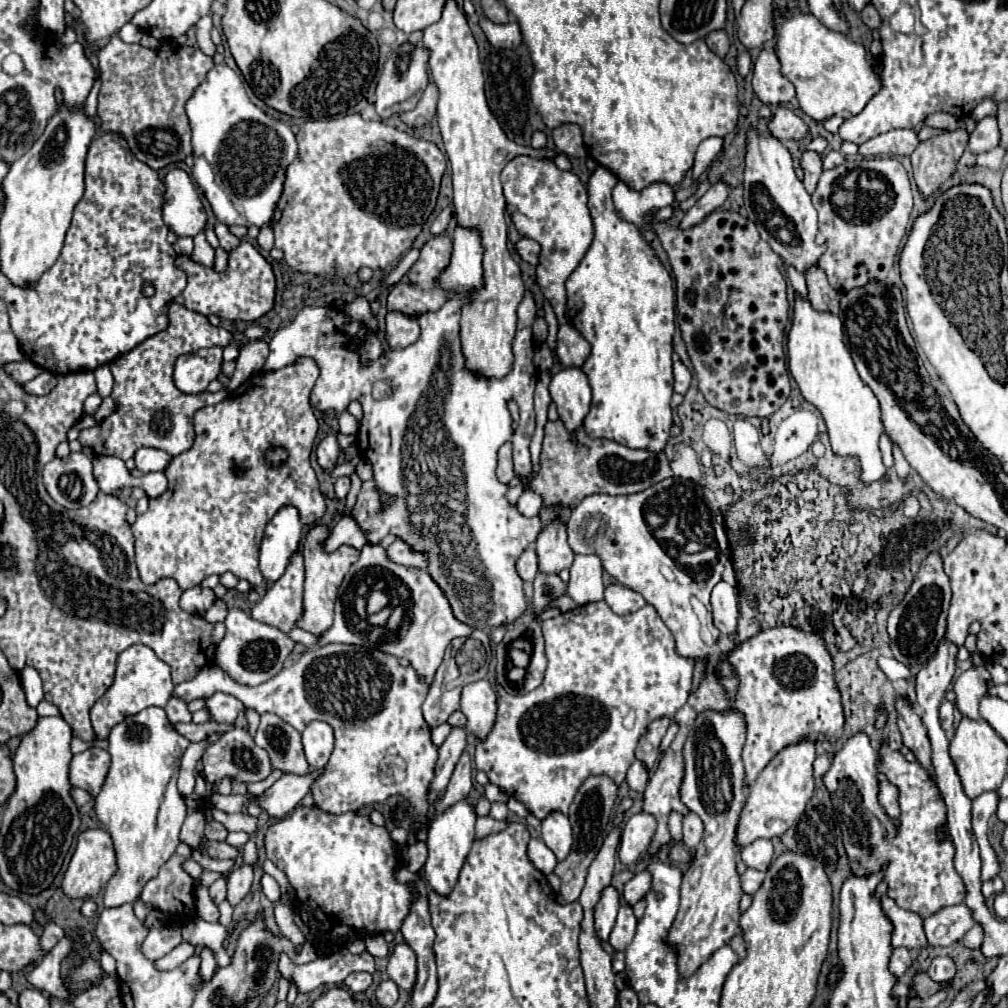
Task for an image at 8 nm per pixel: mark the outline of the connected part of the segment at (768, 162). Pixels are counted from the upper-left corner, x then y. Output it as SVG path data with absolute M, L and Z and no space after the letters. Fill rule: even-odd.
M758 129L748 133L748 153L746 153L746 171L744 171L744 207L748 219L754 221L760 237L776 251L786 265L792 265L796 271L806 273L810 267L818 265L824 247L816 243L818 235L818 215L810 201L808 191L802 181L796 179L792 157L788 149L778 141L762 137Z

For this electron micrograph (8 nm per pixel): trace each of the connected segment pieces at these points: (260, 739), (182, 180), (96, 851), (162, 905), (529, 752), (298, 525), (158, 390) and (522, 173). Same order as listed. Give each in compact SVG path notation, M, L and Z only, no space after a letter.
M268 713L260 717L254 741L268 751L274 769L292 775L306 775L310 771L304 749L300 747L300 733L278 715Z
M172 169L164 177L164 205L162 205L162 217L170 231L174 231L178 237L196 237L206 227L206 213L200 201L200 195L190 179L190 175L184 169Z
M88 829L78 835L76 851L70 859L70 865L62 879L62 891L70 899L84 899L84 897L96 897L100 889L108 883L108 879L116 871L116 853L112 847L112 839L104 829Z
M182 843L174 851L174 855L160 867L160 873L148 879L138 895L142 903L148 907L168 913L174 919L196 917L194 907L194 879L184 871L184 861L190 859L192 847Z
M596 601L596 603L588 603L582 607L576 607L572 611L566 611L554 619L548 619L542 623L542 633L544 633L544 653L548 659L548 667L544 673L544 681L540 687L536 687L534 691L526 693L526 695L510 695L504 691L502 685L496 685L498 691L498 719L496 725L492 729L492 733L488 735L486 741L476 745L476 755L474 755L474 763L476 769L484 771L490 779L492 785L500 787L508 797L514 797L516 801L522 801L526 805L526 809L538 817L544 819L544 815L552 813L552 811L562 811L566 813L580 783L588 777L588 775L598 775L598 773L606 773L612 779L616 779L616 783L622 783L626 777L628 767L634 763L636 755L634 749L640 741L640 737L648 731L648 725L654 719L660 717L674 717L674 713L686 703L690 689L692 689L692 671L694 671L694 659L682 657L674 651L674 637L670 633L670 629L664 625L664 621L660 619L660 615L656 613L656 609L652 605L644 605L640 611L630 613L630 615L616 615L606 601Z
M294 505L282 507L266 525L260 545L260 571L268 583L274 583L284 575L288 555L296 551L302 539L302 521Z
M174 301L168 303L168 329L148 337L132 351L120 355L110 363L114 375L114 389L110 397L114 399L116 407L112 415L100 423L100 427L96 425L90 429L82 429L78 441L84 447L92 449L94 455L118 455L122 459L132 457L140 447L162 449L168 455L180 455L188 451L196 437L192 427L194 411L224 401L228 397L228 391L226 389L220 389L218 393L202 391L196 395L180 393L172 383L174 363L184 353L192 353L196 349L214 345L227 347L235 342L231 332L210 325L210 321L204 315L190 311Z
M518 155L508 161L500 173L500 179L504 185L506 209L516 231L522 237L538 241L542 245L542 251L546 253L546 261L540 261L536 269L538 285L544 297L550 301L556 317L562 321L566 315L564 283L582 261L594 237L586 187L574 173L558 169L554 161L526 155Z

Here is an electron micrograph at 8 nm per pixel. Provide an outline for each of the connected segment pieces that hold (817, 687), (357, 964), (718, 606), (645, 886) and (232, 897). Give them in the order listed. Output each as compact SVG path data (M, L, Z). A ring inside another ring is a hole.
M784 625L764 629L728 653L728 663L738 669L740 689L746 689L744 703L750 705L752 717L746 717L750 727L750 743L744 745L744 787L750 787L758 773L784 747L802 739L826 737L836 743L844 729L844 711L840 691L834 681L832 657L822 635L800 627ZM804 665L804 667L800 667Z
M340 947L330 955L314 959L312 963L294 965L286 953L280 953L278 967L286 979L292 979L298 985L298 991L308 993L326 983L342 983L348 973L354 971L374 973L374 957L368 951L352 955L346 947Z
M720 581L710 595L714 625L726 633L732 635L738 629L738 603L736 603L736 591L726 581Z
M641 871L626 883L623 891L623 897L630 906L640 901L650 890L651 875L648 871Z
M244 865L244 867L236 867L234 871L230 871L228 875L228 903L232 907L236 907L250 891L252 887L252 867Z

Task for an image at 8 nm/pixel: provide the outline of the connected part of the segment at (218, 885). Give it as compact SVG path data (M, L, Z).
M218 879L210 885L210 897L214 899L214 903L220 903L222 899L226 899L226 879Z

